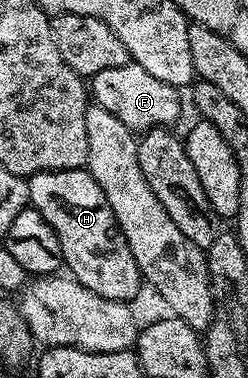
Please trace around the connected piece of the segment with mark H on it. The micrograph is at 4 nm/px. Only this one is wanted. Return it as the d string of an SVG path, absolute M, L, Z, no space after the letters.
M89 170L45 171L29 176L29 206L40 212L44 221L52 225L56 237L60 237L62 262L65 270L80 285L84 285L99 294L116 302L125 303L144 286L136 257L128 249L128 241L104 197L104 189L96 185Z

